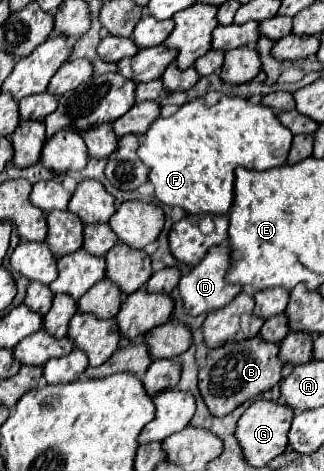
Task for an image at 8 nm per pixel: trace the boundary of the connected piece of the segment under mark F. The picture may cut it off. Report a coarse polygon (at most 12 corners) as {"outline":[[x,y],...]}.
{"outline":[[244,97],[158,117],[140,159],[160,203],[224,215],[234,169],[286,163],[292,131]]}

